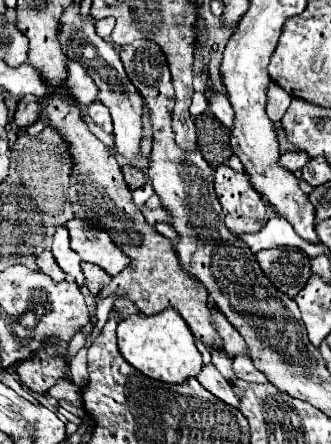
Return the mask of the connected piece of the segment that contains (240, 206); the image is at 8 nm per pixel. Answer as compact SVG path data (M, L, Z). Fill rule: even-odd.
M218 165L214 189L232 233L256 233L268 219L268 207L260 193L252 189L246 173L234 171L230 165Z

